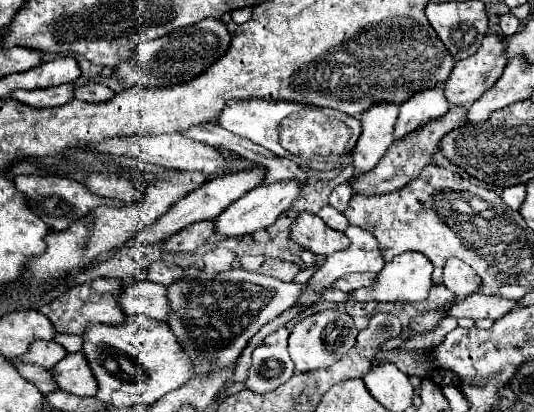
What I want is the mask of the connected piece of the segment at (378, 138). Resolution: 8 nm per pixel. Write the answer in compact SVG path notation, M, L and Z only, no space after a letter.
M382 102L358 116L362 134L354 148L354 168L370 172L394 142L394 124L400 104Z

